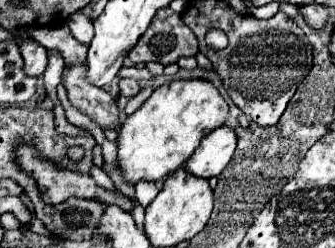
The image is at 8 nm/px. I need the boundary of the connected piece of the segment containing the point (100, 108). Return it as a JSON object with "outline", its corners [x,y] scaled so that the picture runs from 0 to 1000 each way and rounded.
{"outline":[[[254,262],[206,270],[188,294],[188,335],[200,351],[206,415],[248,464],[260,464],[272,488],[284,488],[301,520],[337,520],[355,528],[355,431],[331,375],[319,375],[301,351],[284,351],[248,319]]]}

